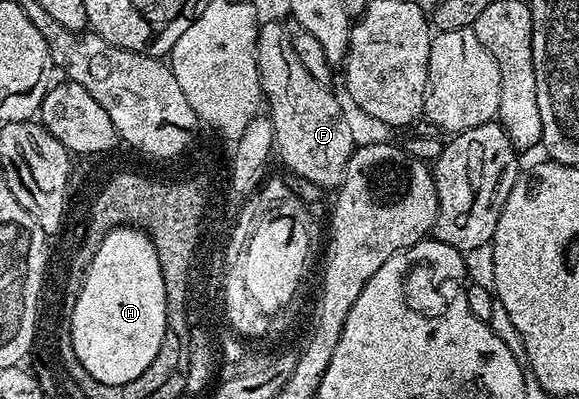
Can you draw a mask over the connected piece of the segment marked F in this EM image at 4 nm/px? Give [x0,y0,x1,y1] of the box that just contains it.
[256,21,354,187]

